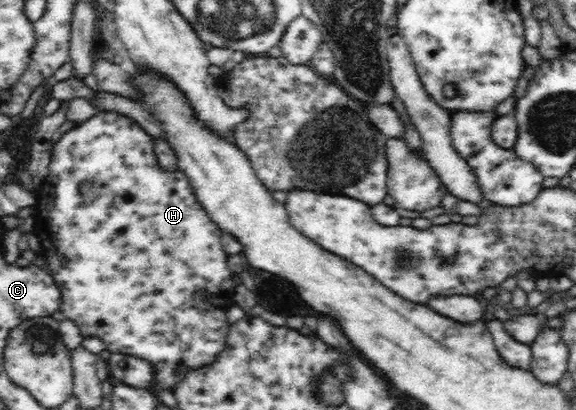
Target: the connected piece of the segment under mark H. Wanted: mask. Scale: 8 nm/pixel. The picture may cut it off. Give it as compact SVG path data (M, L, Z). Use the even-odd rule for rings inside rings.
M99 111L84 123L76 124L65 132L62 137L50 149L48 177L36 191L35 208L38 212L38 228L35 234L40 238L44 259L48 271L60 288L62 303L60 311L71 319L79 327L83 337L99 337L106 344L105 349L111 353L120 352L126 355L142 358L152 364L155 370L156 384L153 391L173 390L179 378L176 372L180 365L185 365L188 370L196 370L200 366L210 365L225 348L228 330L231 324L228 322L226 312L235 304L235 288L232 278L234 274L228 268L228 255L224 251L221 237L223 231L214 223L201 203L196 199L195 193L189 184L184 172L176 170L168 172L162 169L154 150L152 149L154 137L152 137L138 122L131 117L126 117L115 111ZM82 183L88 183L92 188L89 194L79 194Z

